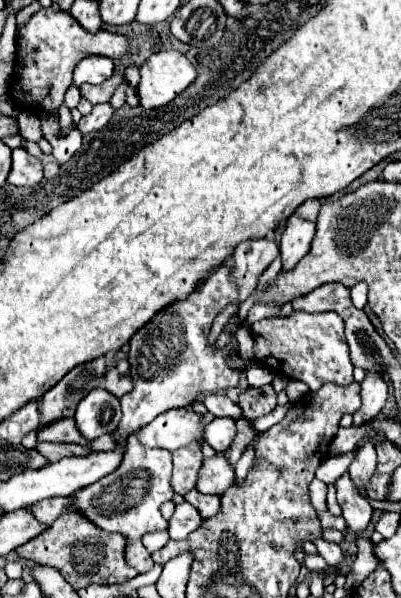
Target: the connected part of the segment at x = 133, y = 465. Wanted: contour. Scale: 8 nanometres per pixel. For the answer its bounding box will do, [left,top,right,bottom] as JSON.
[30,432,176,540]

